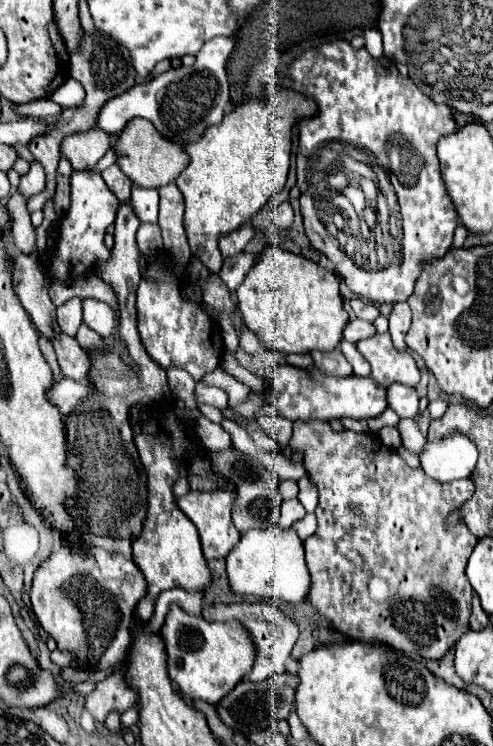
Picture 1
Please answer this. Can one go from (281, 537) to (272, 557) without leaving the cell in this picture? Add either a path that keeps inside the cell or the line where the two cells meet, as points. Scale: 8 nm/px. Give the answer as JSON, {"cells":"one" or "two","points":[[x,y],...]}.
{"cells":"one","points":[[269,556]]}

